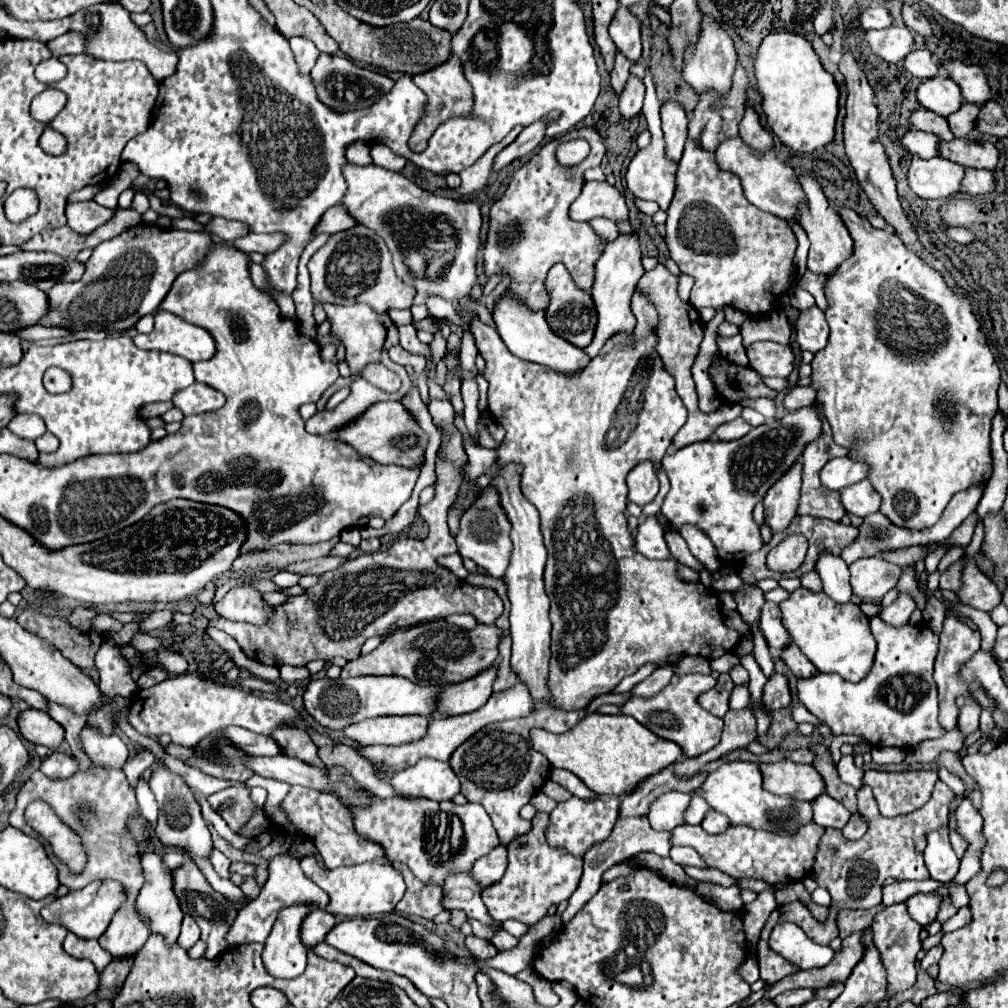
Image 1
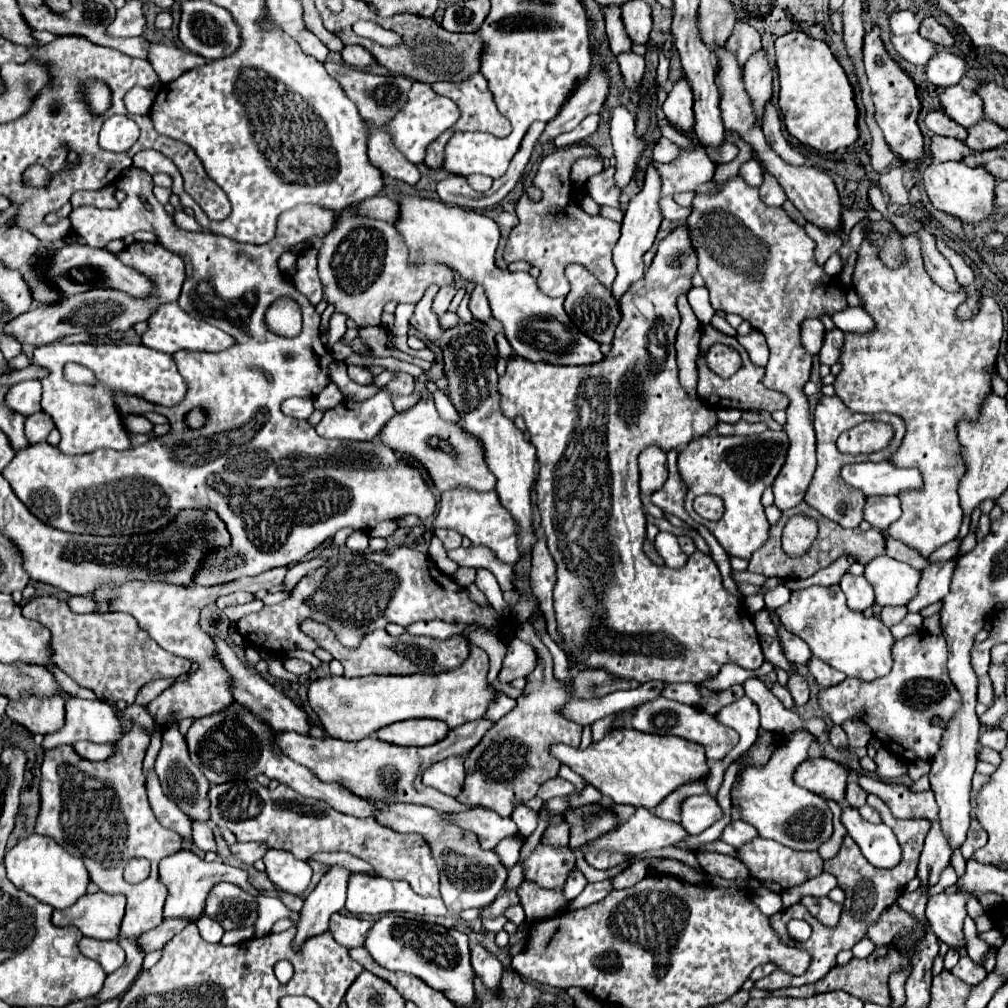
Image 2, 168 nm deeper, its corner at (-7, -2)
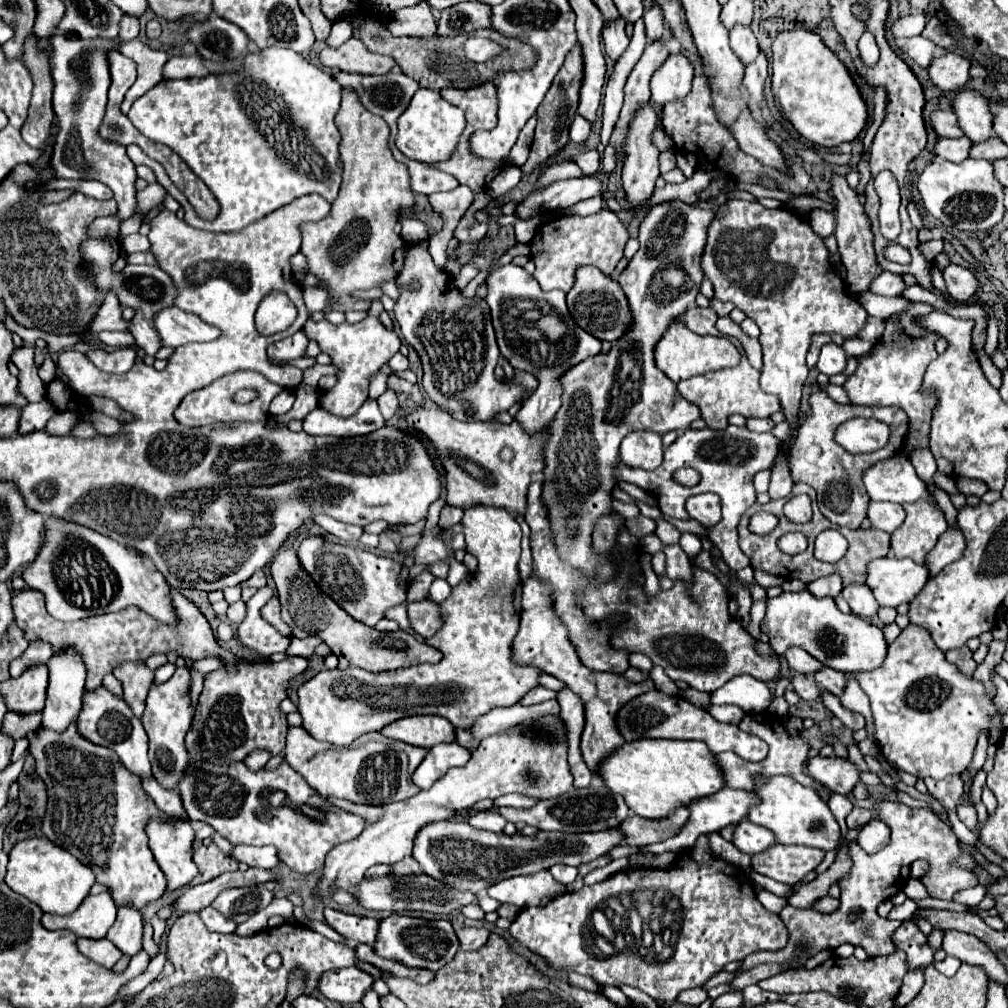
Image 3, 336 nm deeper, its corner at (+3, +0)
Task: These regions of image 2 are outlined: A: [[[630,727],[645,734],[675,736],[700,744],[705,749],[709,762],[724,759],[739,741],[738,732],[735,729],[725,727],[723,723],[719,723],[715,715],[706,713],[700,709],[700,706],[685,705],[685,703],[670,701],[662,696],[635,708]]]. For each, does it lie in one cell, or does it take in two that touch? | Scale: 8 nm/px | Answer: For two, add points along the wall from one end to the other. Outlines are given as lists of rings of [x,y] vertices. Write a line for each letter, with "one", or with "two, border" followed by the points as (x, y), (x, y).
A: one

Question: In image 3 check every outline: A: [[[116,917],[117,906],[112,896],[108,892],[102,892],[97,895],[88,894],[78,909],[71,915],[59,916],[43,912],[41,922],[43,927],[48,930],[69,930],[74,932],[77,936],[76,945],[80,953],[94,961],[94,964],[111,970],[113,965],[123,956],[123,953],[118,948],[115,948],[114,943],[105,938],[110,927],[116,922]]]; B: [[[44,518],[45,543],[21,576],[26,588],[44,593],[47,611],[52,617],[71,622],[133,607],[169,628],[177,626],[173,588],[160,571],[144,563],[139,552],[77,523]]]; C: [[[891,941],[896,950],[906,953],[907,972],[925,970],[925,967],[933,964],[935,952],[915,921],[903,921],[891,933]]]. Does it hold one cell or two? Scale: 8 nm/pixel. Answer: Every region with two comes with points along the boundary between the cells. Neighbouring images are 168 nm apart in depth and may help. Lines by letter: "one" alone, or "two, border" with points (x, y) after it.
A: two, border (77, 938), (91, 938), (104, 938)
B: one
C: one

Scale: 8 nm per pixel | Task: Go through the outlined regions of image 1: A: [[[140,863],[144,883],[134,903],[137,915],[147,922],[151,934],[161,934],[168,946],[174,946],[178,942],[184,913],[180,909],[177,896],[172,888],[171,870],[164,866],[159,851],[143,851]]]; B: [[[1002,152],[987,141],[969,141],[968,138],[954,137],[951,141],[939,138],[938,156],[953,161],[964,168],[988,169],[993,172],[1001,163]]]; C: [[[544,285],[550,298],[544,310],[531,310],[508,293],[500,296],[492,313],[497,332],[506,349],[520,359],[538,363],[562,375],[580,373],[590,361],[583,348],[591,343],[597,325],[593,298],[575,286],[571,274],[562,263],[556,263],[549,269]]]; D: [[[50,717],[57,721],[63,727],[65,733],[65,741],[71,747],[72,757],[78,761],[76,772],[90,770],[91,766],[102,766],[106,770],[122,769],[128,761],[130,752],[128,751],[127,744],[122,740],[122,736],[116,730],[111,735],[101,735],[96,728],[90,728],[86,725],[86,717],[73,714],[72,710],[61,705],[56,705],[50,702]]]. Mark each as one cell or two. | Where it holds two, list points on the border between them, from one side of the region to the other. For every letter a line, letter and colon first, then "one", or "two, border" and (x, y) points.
A: one
B: one
C: two, border (544, 310), (544, 317), (548, 326), (559, 336), (582, 349)
D: two, border (86, 725), (80, 730), (79, 734), (81, 748), (94, 763)

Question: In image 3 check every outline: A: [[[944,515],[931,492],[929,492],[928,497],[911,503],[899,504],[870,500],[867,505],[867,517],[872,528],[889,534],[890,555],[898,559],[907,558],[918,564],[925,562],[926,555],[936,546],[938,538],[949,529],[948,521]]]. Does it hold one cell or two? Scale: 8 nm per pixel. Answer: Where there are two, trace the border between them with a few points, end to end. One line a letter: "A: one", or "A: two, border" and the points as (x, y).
A: two, border (902, 504), (901, 507), (905, 513), (904, 518), (894, 530), (888, 533)

